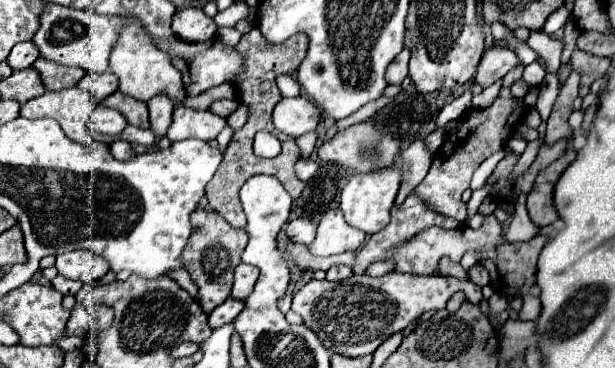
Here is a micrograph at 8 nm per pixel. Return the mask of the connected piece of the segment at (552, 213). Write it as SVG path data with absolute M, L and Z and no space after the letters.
M561 158L537 176L533 190L527 196L527 210L529 210L531 220L537 226L547 226L547 224L553 224L555 220L559 220L559 214L553 206L553 190L555 190L559 176L565 172L565 168L573 160L575 158Z

